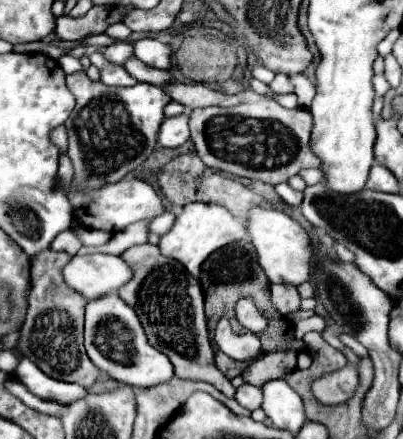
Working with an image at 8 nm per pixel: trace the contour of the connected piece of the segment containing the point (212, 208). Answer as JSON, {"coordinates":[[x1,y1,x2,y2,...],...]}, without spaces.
{"coordinates":[[193,202,193,204,187,204,183,212,177,216,171,232,167,232,161,238,159,248,165,256,179,260,195,278,199,278,201,264,207,260,209,254,239,240,247,240,247,228,227,208,219,204,209,204,209,202]]}

